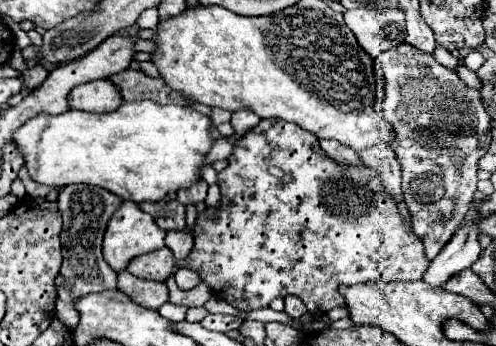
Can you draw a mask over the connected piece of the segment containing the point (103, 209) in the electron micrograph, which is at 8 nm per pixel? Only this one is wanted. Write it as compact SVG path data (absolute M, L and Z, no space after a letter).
M74 184L66 186L60 196L60 212L62 212L62 254L64 262L60 268L60 274L56 276L56 312L58 318L74 330L78 324L78 312L74 310L74 300L80 296L86 296L90 292L104 292L104 290L116 290L116 278L118 274L110 270L106 260L102 258L102 236L104 230L112 218L112 214L120 208L124 200L120 200L116 194L110 194L104 188L98 186L86 186L86 184Z

